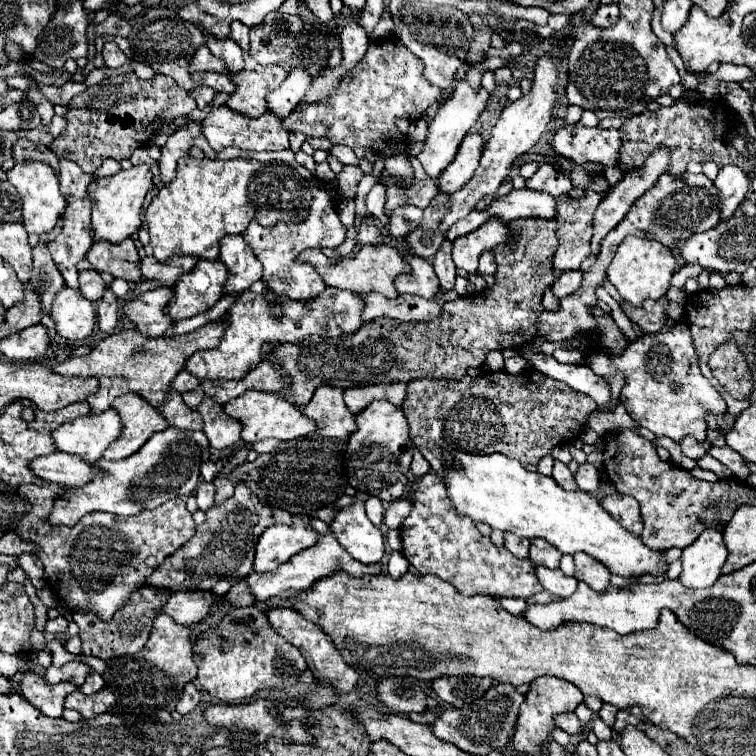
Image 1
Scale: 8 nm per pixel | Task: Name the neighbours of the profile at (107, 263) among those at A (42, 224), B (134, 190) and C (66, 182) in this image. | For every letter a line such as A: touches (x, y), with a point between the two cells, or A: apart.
A: apart
B: touches (111, 241)
C: apart

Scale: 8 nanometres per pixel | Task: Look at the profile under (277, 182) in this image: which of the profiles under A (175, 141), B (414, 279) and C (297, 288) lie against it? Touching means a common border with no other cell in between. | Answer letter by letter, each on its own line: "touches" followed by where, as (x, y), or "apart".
A: touches (175, 168)
B: apart
C: touches (293, 222)

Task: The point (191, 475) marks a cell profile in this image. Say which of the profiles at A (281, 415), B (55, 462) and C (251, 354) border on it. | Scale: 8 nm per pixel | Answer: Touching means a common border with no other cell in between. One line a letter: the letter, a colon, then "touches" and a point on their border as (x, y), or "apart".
A: apart
B: touches (82, 485)
C: apart

